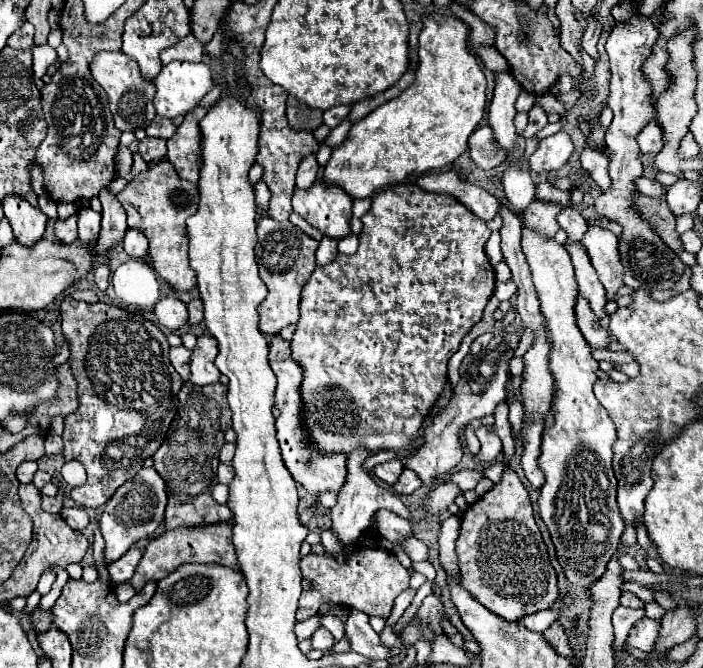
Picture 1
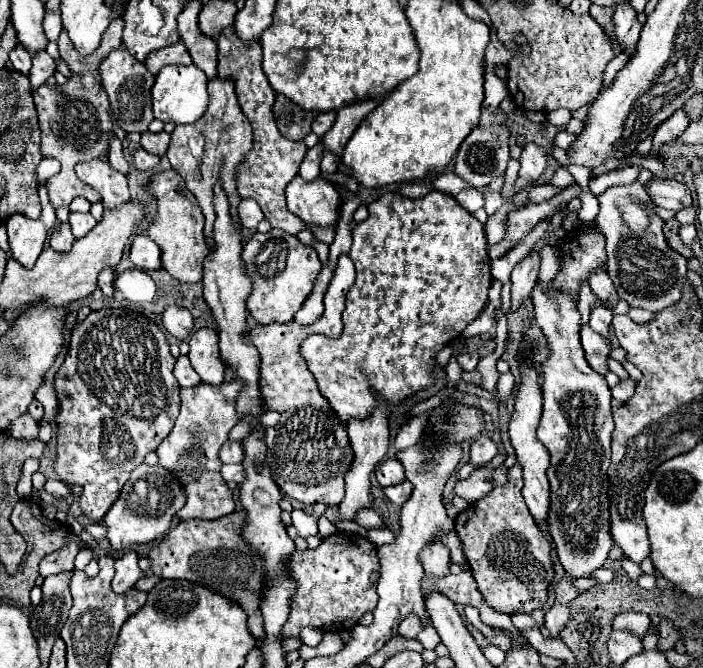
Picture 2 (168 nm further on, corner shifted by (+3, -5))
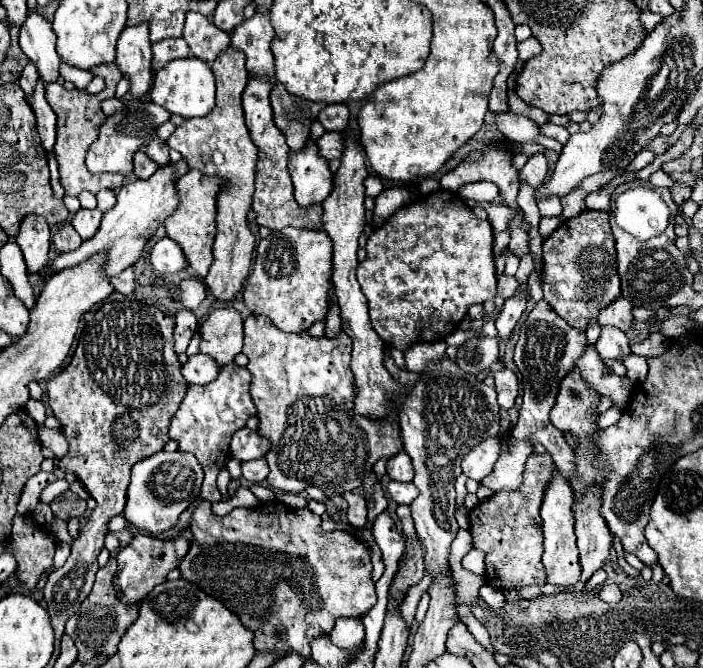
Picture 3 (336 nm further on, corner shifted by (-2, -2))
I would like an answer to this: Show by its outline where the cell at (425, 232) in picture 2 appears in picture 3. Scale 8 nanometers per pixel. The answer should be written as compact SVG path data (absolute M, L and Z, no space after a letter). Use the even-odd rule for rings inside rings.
M438 190L420 196L408 206L396 210L380 228L374 228L366 242L366 260L358 264L356 278L368 300L370 320L376 334L388 348L406 352L414 344L444 340L466 316L472 304L484 304L496 294L496 268L492 254L492 226L476 218L472 208L452 192Z

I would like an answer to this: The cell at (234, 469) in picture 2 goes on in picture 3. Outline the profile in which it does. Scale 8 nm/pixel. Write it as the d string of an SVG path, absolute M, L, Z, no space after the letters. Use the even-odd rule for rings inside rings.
M264 458L260 460L250 460L250 462L242 462L242 476L246 482L258 484L262 480L266 480L268 476L268 464Z

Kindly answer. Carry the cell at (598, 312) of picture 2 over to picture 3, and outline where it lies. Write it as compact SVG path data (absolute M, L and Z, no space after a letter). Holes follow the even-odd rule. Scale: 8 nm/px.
M602 328L600 338L596 342L596 350L600 352L600 356L604 360L608 360L608 358L620 358L622 360L624 356L630 354L628 338L618 328Z

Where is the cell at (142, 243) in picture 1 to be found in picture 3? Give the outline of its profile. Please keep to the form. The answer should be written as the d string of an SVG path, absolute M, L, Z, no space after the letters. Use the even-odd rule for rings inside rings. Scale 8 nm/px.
M162 238L152 246L150 264L160 274L178 272L178 270L184 270L188 266L186 258L182 254L182 248L170 238Z

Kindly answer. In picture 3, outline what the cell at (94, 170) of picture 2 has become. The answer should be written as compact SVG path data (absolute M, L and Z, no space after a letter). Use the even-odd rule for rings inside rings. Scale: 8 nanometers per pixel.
M124 96L120 98L126 104L126 112L120 114L112 114L100 128L100 136L96 138L96 142L92 142L88 156L86 156L86 166L92 174L102 174L102 172L112 172L112 174L122 174L122 176L130 176L132 174L132 156L138 148L146 146L150 142L150 136L156 134L156 128L166 122L170 118L170 112L166 112L164 108L152 104L150 96L144 98L132 98L132 96Z

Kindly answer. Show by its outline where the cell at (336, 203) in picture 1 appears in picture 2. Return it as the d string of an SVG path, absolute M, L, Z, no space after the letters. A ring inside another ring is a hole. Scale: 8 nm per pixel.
M297 175L287 185L287 205L289 211L305 223L333 227L339 219L337 209L341 205L341 197L329 179L317 177L313 181L305 181Z

